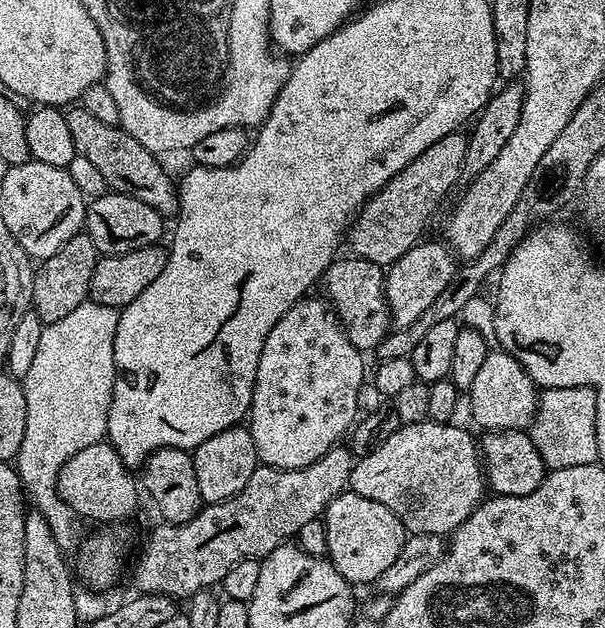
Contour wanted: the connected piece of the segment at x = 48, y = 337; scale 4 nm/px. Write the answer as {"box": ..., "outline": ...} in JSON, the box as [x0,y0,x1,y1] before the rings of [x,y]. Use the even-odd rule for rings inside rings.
{"box":[16,301,118,553],"outline":[[[89,301],[72,309],[68,317],[60,317],[60,321],[45,324],[40,333],[40,349],[36,349],[36,358],[32,360],[25,379],[21,380],[26,402],[26,424],[24,441],[20,441],[16,456],[16,470],[22,482],[22,490],[44,517],[44,521],[48,521],[52,537],[56,537],[56,545],[60,545],[64,553],[77,552],[81,547],[87,534],[87,524],[60,497],[58,474],[60,469],[64,469],[64,461],[80,453],[80,449],[88,449],[88,445],[96,445],[106,439],[108,409],[112,405],[114,392],[114,342],[117,324],[118,311],[115,308]]]}

